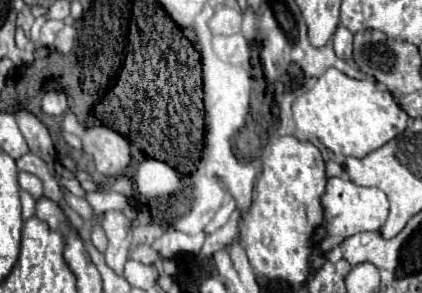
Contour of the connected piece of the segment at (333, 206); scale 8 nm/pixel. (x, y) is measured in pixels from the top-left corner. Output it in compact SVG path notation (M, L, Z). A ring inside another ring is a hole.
M328 178L328 186L326 186L326 194L322 198L322 206L324 206L324 226L314 236L314 240L320 242L320 246L312 254L312 270L318 268L326 260L322 256L322 252L330 252L346 236L352 236L356 232L378 232L382 228L382 224L386 222L388 208L390 208L388 198L382 190L364 188L364 186L358 186L350 180L344 182L342 178Z

